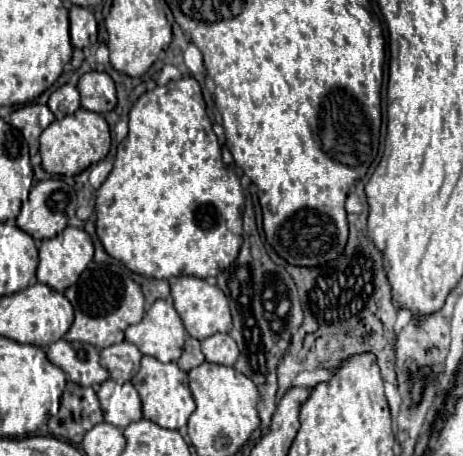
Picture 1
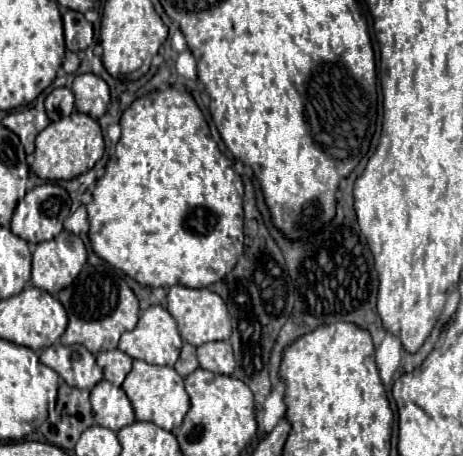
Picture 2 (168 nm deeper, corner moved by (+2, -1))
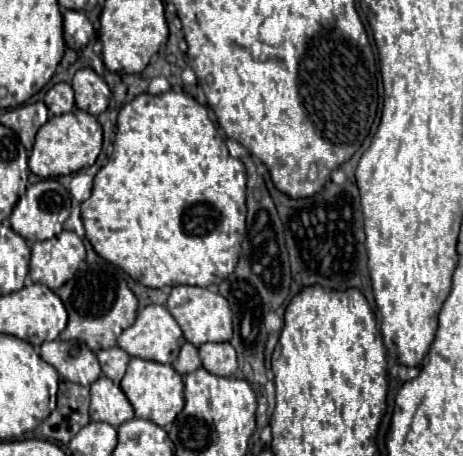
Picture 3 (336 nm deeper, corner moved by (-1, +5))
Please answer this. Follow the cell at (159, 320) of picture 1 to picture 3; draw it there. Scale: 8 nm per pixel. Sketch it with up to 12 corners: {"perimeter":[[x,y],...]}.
{"perimeter":[[148,305],[122,331],[118,347],[172,363],[182,329],[162,305]]}

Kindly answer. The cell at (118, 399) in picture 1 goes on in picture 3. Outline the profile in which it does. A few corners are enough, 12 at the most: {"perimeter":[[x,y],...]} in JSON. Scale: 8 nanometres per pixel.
{"perimeter":[[108,377],[90,385],[92,421],[118,427],[134,409]]}

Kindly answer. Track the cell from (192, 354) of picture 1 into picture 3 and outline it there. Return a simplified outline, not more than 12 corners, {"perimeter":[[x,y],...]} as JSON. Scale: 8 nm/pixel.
{"perimeter":[[190,343],[182,345],[172,363],[180,375],[196,371],[202,363],[198,349]]}

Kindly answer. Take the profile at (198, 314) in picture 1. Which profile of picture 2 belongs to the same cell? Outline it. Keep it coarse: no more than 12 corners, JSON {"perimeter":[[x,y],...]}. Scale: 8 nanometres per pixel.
{"perimeter":[[173,285],[167,309],[195,347],[231,337],[227,305],[211,289]]}

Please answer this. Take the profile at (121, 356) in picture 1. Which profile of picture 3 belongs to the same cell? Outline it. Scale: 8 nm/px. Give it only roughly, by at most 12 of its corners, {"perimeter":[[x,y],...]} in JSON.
{"perimeter":[[120,347],[96,351],[102,373],[118,385],[130,355]]}

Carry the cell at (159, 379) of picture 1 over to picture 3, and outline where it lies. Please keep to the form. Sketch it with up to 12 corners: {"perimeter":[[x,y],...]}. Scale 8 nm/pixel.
{"perimeter":[[134,357],[120,387],[160,427],[184,407],[170,365]]}

